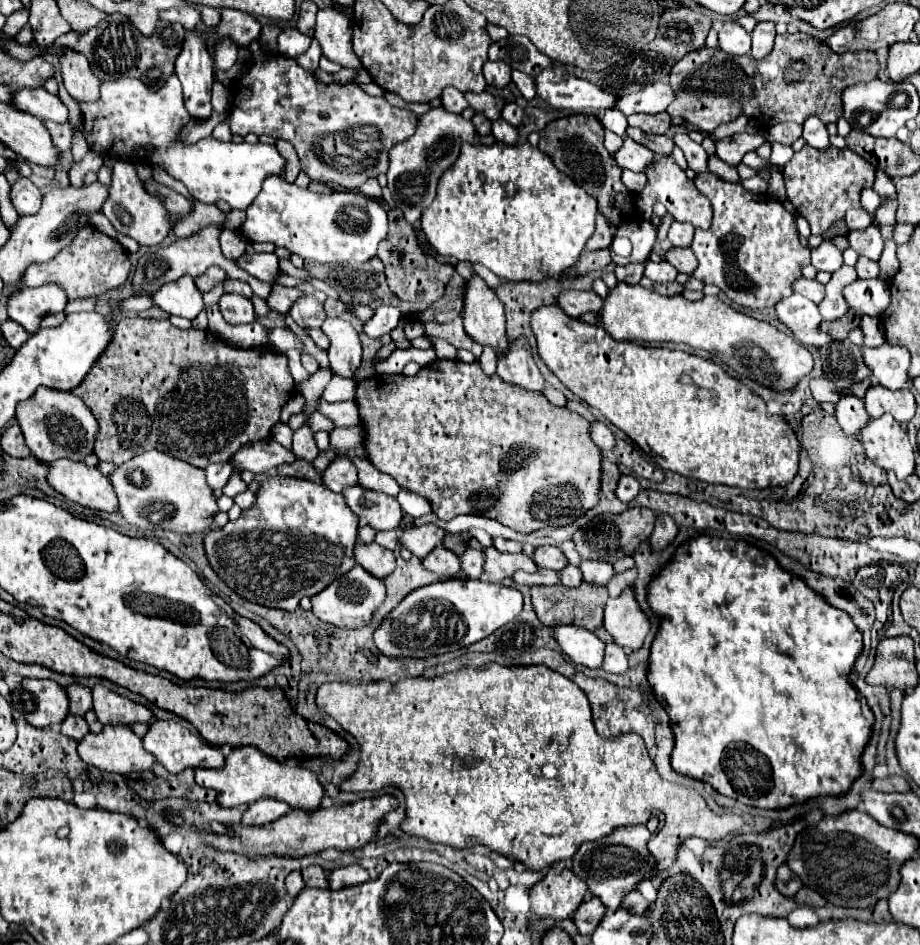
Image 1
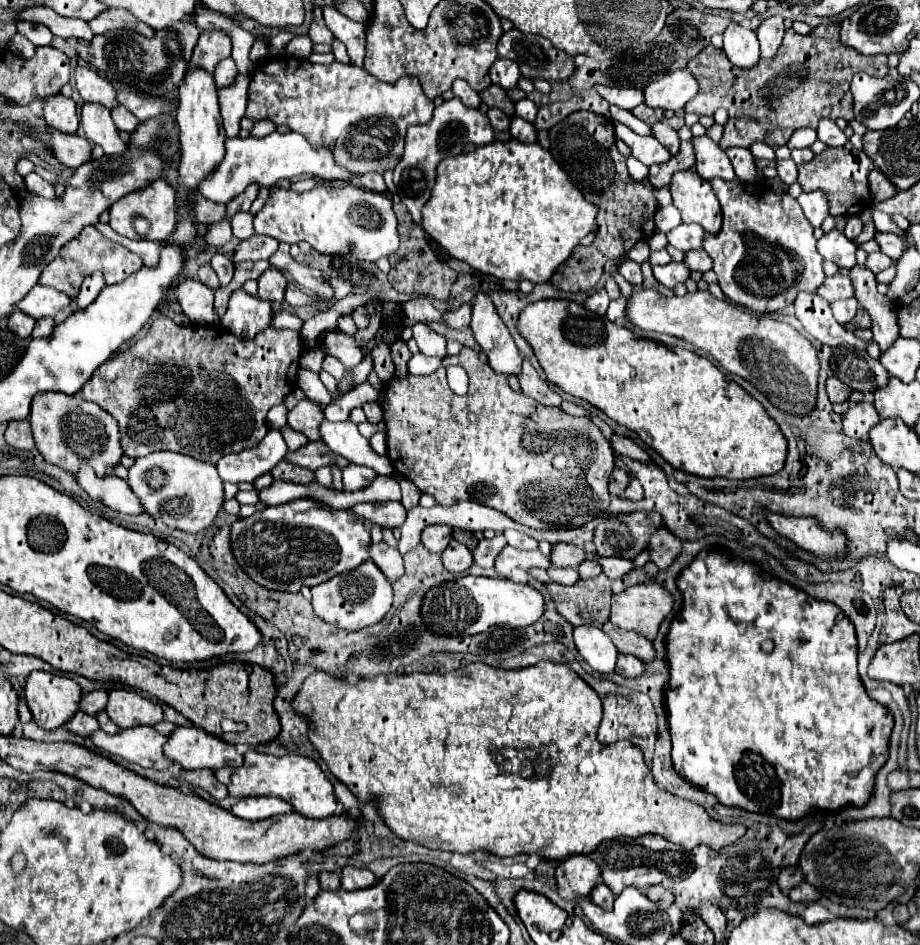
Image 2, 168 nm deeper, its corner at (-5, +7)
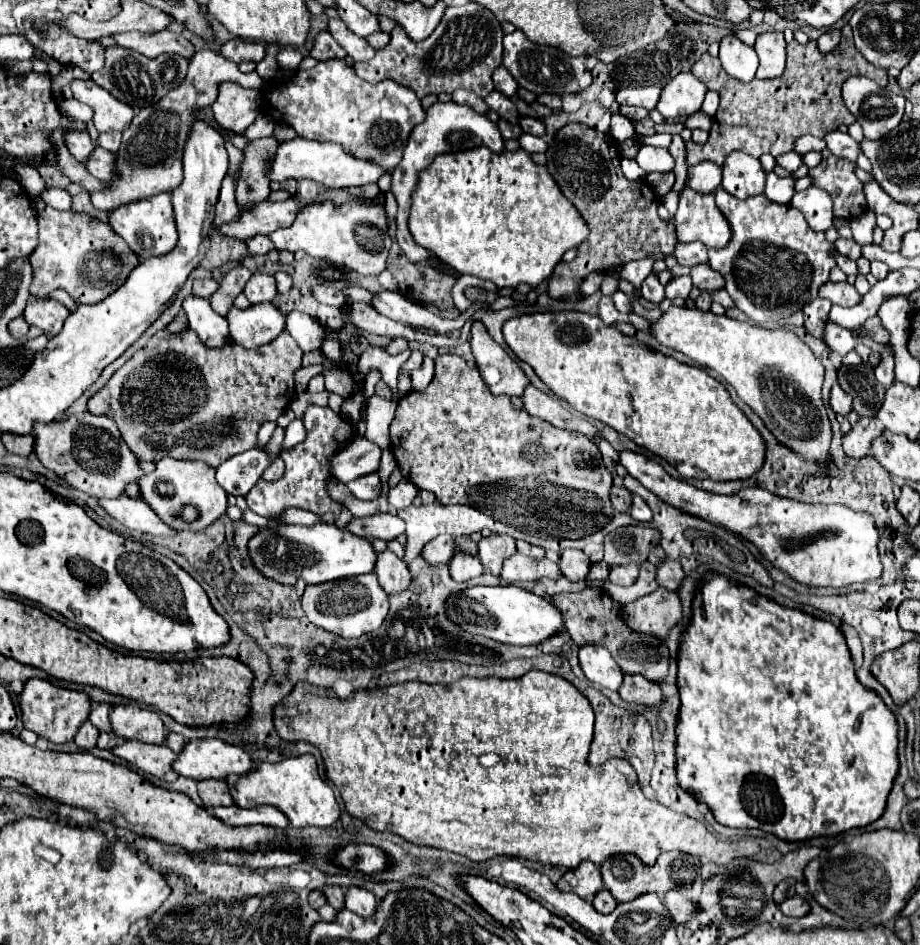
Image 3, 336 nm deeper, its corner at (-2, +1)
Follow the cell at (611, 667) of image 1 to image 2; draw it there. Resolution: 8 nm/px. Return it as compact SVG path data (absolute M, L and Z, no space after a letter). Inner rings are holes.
M621 654L619 660L617 660L617 668L615 668L617 674L625 676L625 678L639 678L645 674L645 664L635 658L635 656L627 656L627 654Z

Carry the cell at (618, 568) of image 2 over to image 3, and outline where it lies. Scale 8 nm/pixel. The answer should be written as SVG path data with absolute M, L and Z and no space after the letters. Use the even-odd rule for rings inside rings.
M612 566L608 580L618 586L630 586L638 578L638 566Z

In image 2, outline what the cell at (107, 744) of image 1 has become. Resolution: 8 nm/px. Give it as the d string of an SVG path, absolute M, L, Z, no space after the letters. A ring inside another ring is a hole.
M135 726L119 730L109 736L103 730L97 730L91 736L93 744L111 756L119 756L123 760L141 764L143 768L167 770L173 762L163 756L165 736L161 736L153 726Z

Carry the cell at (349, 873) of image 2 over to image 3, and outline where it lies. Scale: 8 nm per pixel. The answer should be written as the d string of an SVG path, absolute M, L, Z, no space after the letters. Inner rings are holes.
M350 886L348 894L346 894L346 910L354 912L362 918L370 918L374 908L376 908L376 896L370 890Z

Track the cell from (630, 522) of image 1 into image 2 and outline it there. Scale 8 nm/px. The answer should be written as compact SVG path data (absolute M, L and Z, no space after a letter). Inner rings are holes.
M657 512L605 516L595 530L597 554L635 560L635 556L649 546L651 534L661 526L663 520Z

